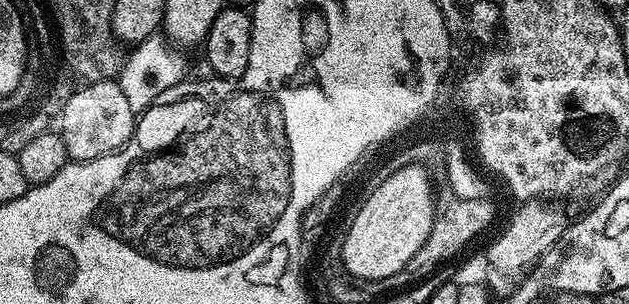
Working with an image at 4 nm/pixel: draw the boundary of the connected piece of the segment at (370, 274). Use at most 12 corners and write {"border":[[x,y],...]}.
{"border":[[391,169],[345,235],[360,282],[398,278],[435,222],[430,175]]}

